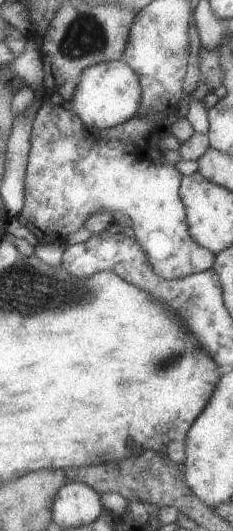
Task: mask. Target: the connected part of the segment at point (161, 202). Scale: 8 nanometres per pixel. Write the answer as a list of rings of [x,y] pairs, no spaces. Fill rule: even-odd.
[[[47,96],[44,99],[43,104],[40,106],[40,109],[37,111],[33,125],[32,147],[29,155],[29,164],[27,167],[27,178],[25,185],[25,206],[17,219],[22,225],[24,225],[24,227],[32,231],[38,240],[44,241],[46,243],[65,243],[66,237],[68,237],[70,233],[76,233],[76,231],[80,231],[82,227],[85,227],[88,218],[91,215],[94,215],[100,209],[112,211],[112,213],[124,212],[131,217],[133,221],[132,227],[134,228],[135,235],[137,236],[138,241],[141,243],[141,246],[149,255],[150,263],[153,263],[154,269],[157,271],[158,275],[161,275],[167,280],[179,280],[184,279],[189,275],[212,269],[214,264],[217,262],[217,254],[215,254],[213,251],[210,251],[210,249],[204,247],[202,244],[199,244],[197,239],[194,239],[194,236],[189,230],[189,216],[187,215],[187,209],[181,196],[181,185],[183,184],[184,176],[182,173],[180,173],[180,171],[178,171],[178,167],[176,167],[176,165],[167,161],[166,153],[160,153],[160,157],[154,157],[154,155],[138,154],[140,153],[140,150],[144,151],[145,149],[130,137],[126,139],[110,139],[110,137],[105,136],[105,132],[103,132],[102,129],[90,129],[90,127],[83,122],[83,119],[75,113],[75,111],[67,102],[62,102],[57,97]]]

